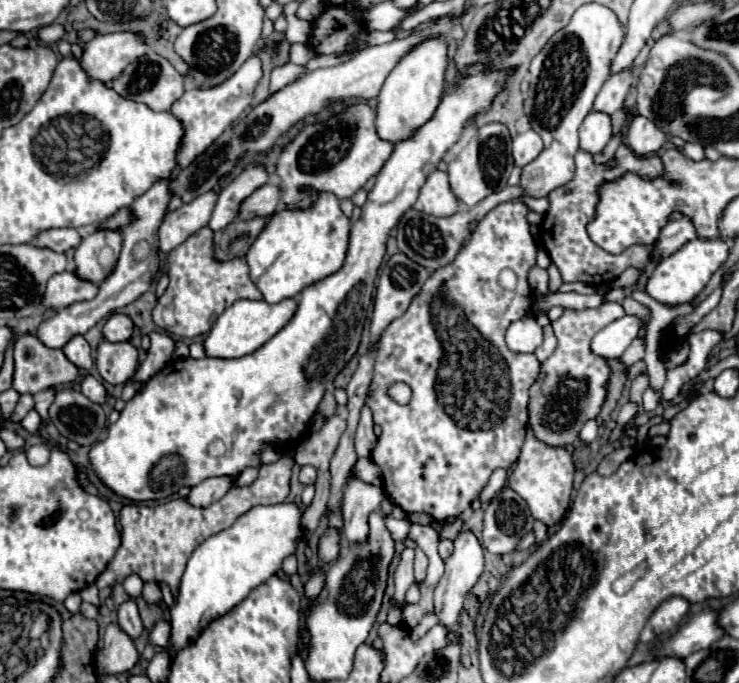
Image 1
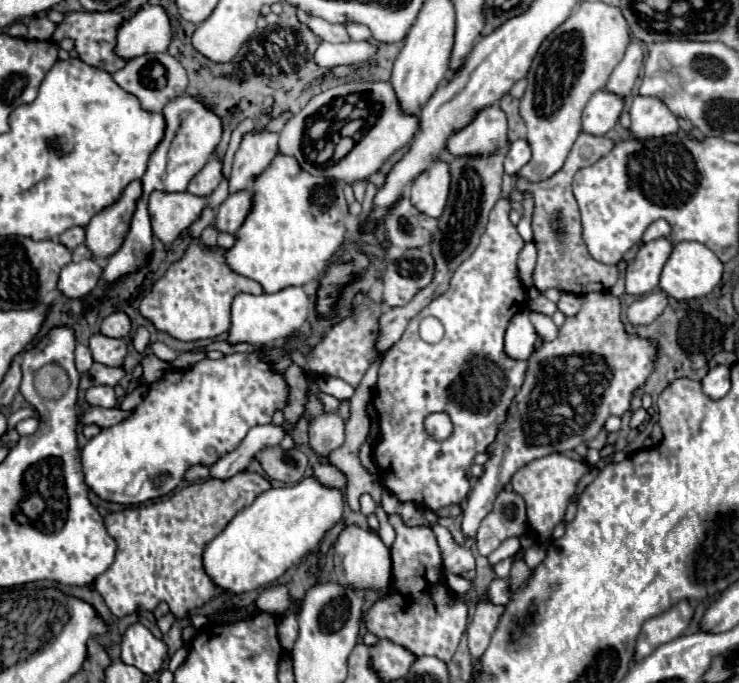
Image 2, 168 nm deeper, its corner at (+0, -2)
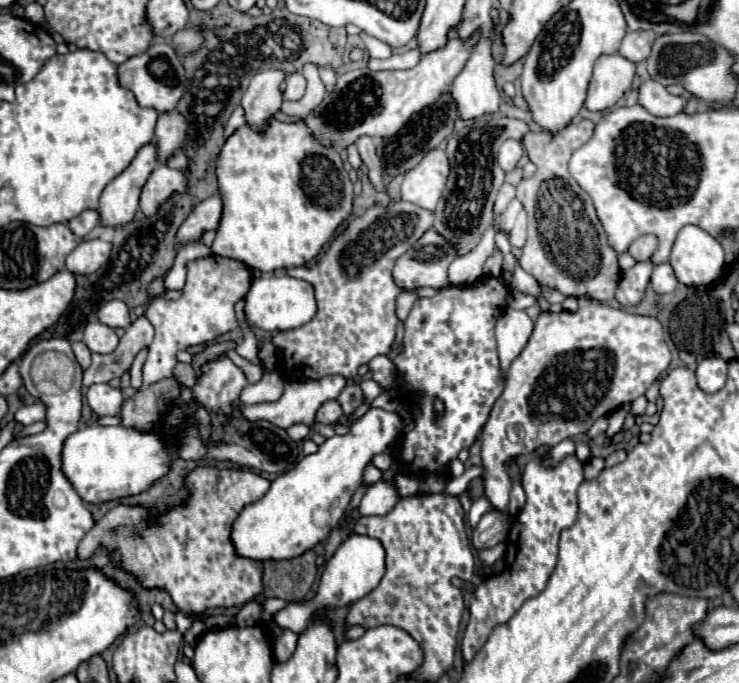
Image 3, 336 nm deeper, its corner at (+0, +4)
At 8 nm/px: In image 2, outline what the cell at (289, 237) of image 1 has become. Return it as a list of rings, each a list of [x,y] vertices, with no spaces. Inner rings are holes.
[[[278,154],[272,160],[270,168],[254,180],[252,212],[248,214],[242,228],[236,232],[236,244],[226,250],[226,262],[230,264],[230,268],[240,276],[256,280],[266,294],[274,294],[290,286],[304,286],[312,280],[318,280],[320,274],[326,270],[330,258],[344,244],[346,238],[344,218],[348,214],[348,206],[344,200],[342,186],[342,182],[312,176],[300,170],[294,158]]]

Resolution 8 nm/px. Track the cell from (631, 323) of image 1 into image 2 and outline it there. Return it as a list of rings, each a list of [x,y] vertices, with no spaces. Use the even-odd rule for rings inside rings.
[[[660,290],[652,292],[650,296],[646,296],[646,298],[642,298],[642,300],[636,300],[634,304],[630,304],[630,308],[628,308],[628,312],[626,312],[628,322],[630,322],[632,326],[652,324],[652,322],[660,316],[660,312],[664,310],[666,302],[668,302],[668,296],[666,296],[664,292],[660,292]]]

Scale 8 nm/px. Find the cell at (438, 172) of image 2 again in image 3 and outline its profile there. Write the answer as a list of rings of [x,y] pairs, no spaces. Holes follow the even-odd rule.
[[[442,148],[430,150],[422,162],[406,172],[402,180],[402,200],[434,210],[450,174],[450,162]]]

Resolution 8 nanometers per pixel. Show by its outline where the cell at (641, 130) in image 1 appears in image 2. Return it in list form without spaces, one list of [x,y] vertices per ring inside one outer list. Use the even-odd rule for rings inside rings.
[[[636,96],[632,100],[630,116],[632,116],[630,136],[636,136],[636,140],[660,138],[660,136],[670,136],[678,132],[678,120],[656,98]]]

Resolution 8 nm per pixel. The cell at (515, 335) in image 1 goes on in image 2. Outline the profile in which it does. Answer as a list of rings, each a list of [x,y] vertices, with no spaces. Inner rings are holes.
[[[528,310],[518,312],[510,320],[508,330],[506,330],[506,354],[510,358],[524,360],[534,352],[536,340],[538,340],[538,334],[536,334],[536,330],[534,330],[534,326],[530,322]]]

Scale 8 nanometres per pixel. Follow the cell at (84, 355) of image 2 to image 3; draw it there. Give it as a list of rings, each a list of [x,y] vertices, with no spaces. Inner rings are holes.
[[[74,342],[72,350],[74,350],[74,356],[76,356],[78,364],[86,370],[90,366],[90,350],[88,350],[88,346],[84,342]]]

